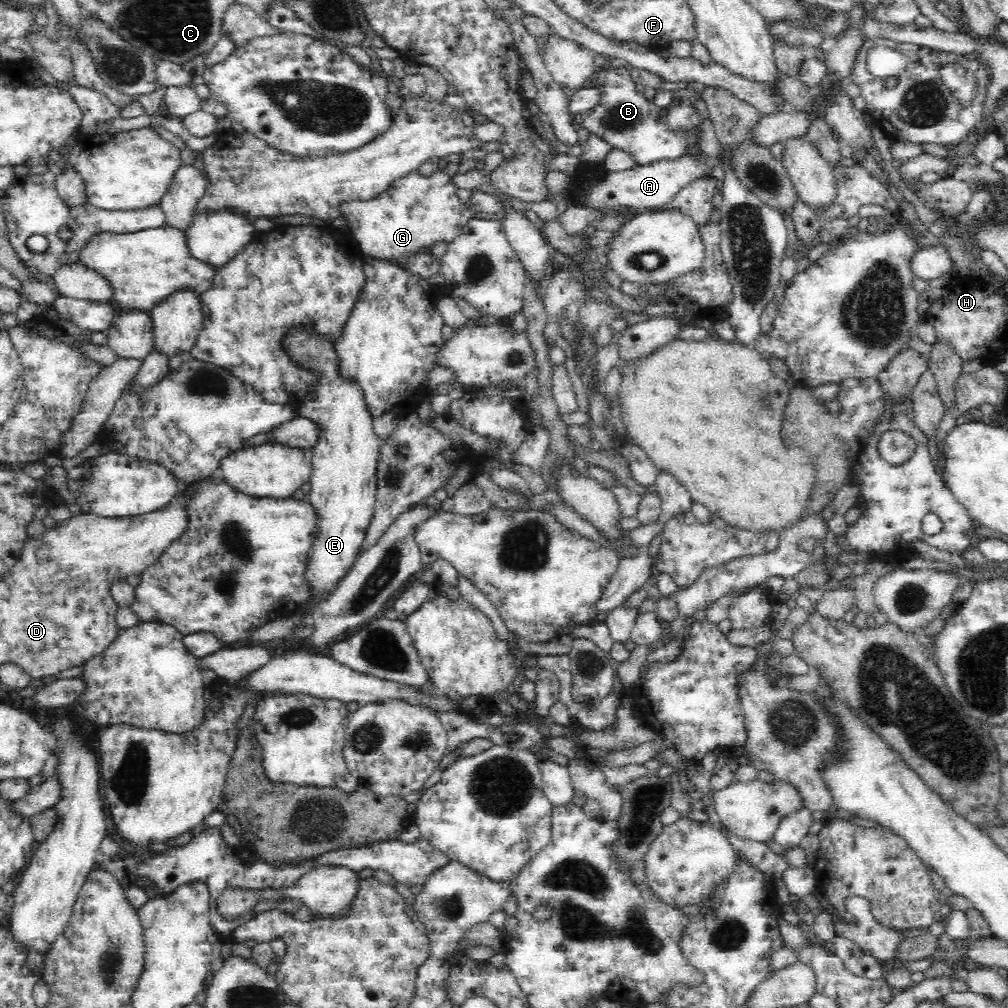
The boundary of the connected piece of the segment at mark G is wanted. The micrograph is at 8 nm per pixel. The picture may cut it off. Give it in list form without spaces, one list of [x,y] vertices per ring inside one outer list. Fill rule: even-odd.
[[[439,167],[410,171],[396,179],[376,198],[368,202],[342,202],[340,214],[348,221],[350,234],[363,257],[390,263],[402,271],[428,282],[440,272],[440,259],[431,253],[436,242],[448,242],[462,234],[462,227],[474,217],[457,197],[452,179]]]

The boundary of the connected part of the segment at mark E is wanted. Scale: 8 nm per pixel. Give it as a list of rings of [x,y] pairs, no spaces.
[[[294,328],[284,338],[284,347],[300,365],[321,374],[321,380],[297,410],[298,416],[312,419],[320,427],[320,440],[312,448],[311,490],[306,497],[316,513],[316,525],[303,570],[308,602],[320,603],[336,590],[338,582],[358,558],[372,523],[377,493],[375,464],[381,442],[371,432],[373,418],[366,412],[362,391],[356,383],[350,384],[338,377],[334,342],[327,342],[311,328]]]

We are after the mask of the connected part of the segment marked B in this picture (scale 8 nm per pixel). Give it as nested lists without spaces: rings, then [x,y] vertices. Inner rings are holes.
[[[606,65],[596,72],[589,85],[602,91],[600,104],[593,108],[591,114],[586,114],[585,128],[592,134],[604,139],[612,148],[628,152],[639,166],[646,166],[659,160],[672,161],[680,158],[685,149],[683,138],[657,122],[664,108],[648,100],[644,93],[636,91],[635,82],[632,82],[626,65],[617,68]]]

